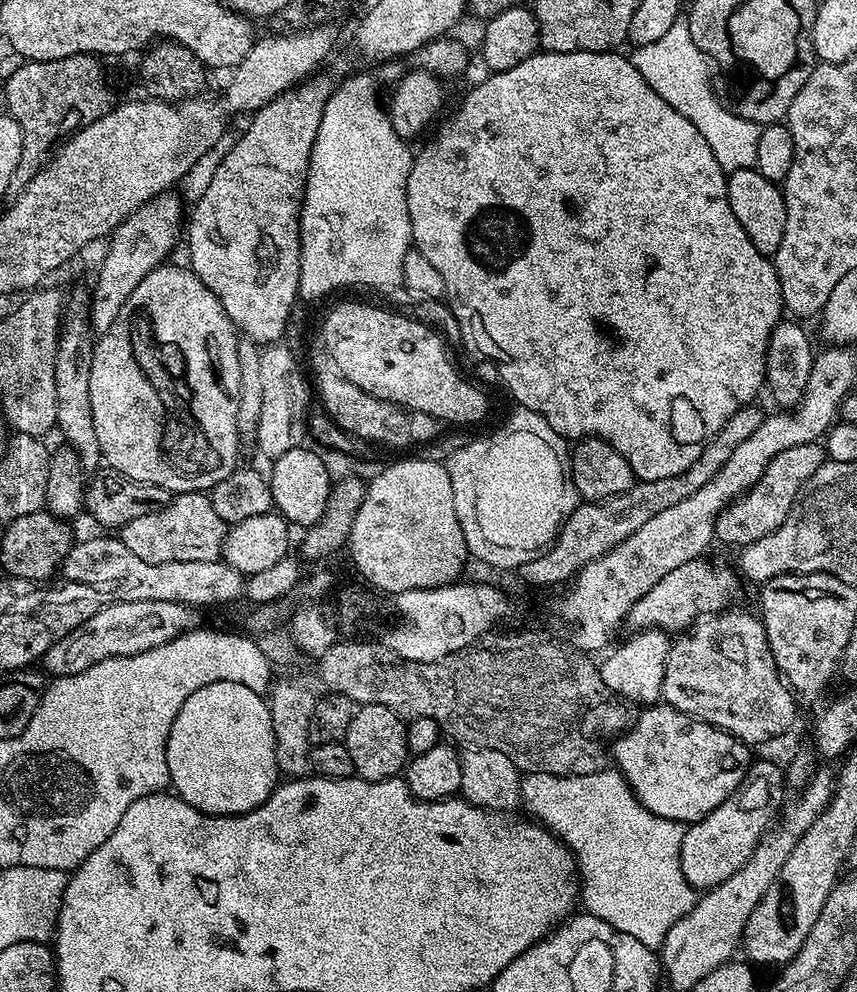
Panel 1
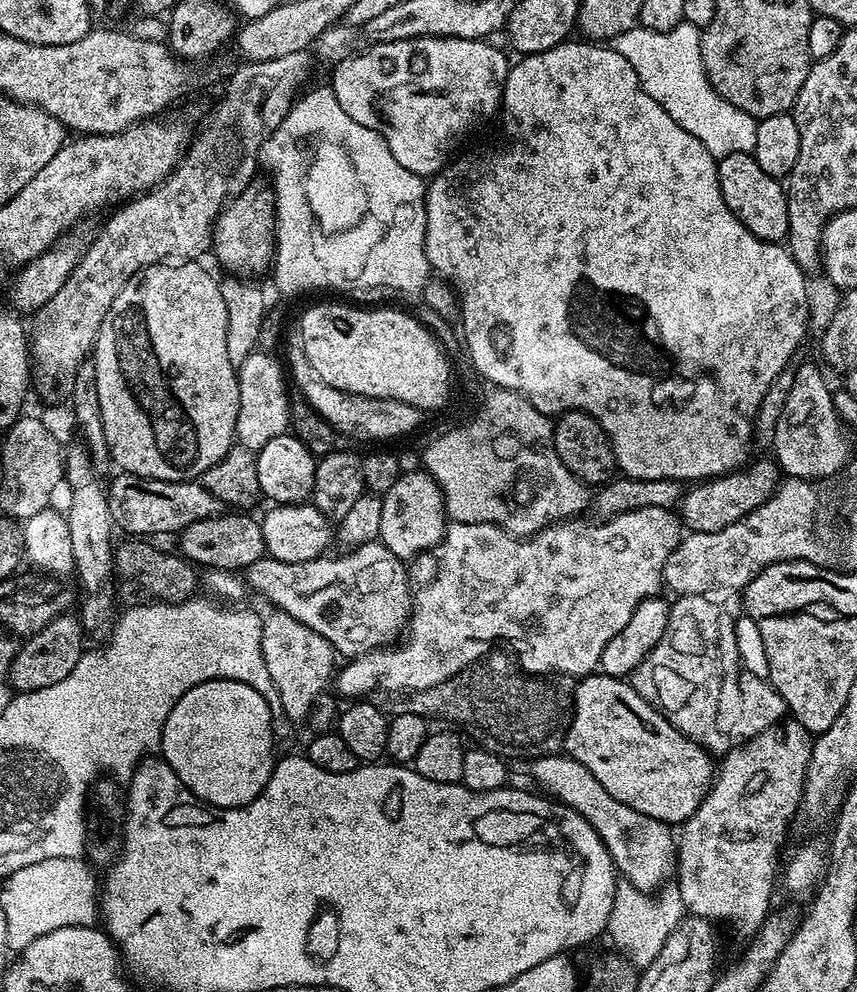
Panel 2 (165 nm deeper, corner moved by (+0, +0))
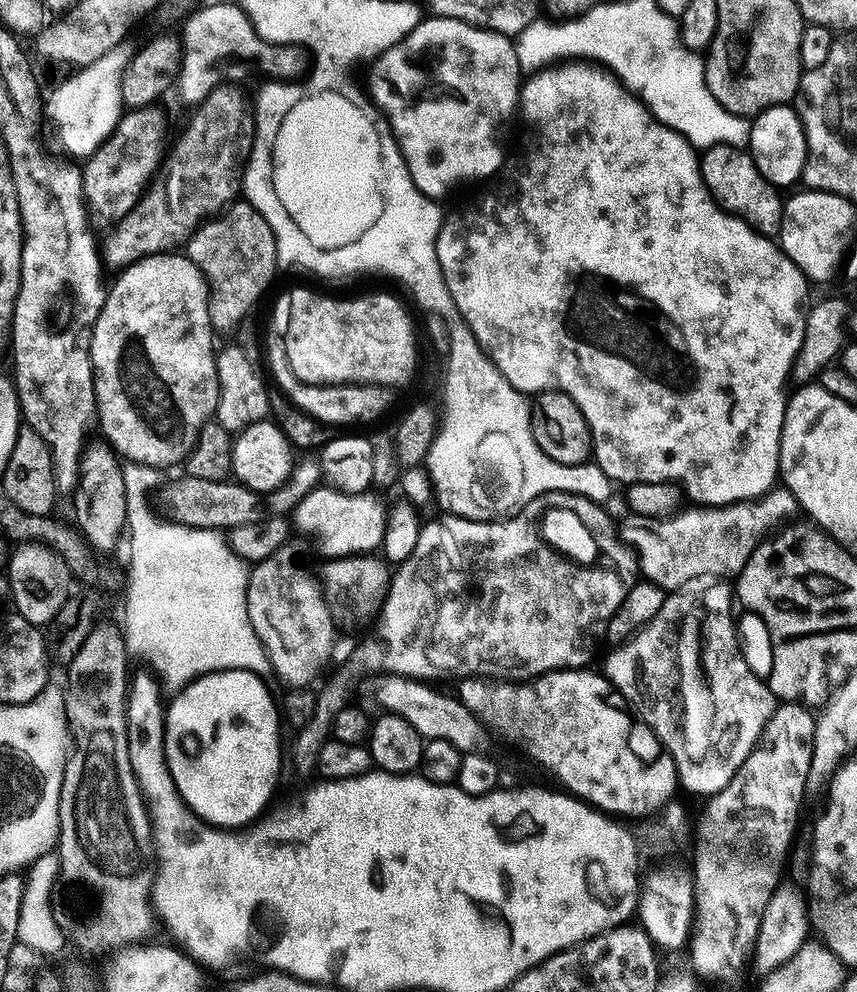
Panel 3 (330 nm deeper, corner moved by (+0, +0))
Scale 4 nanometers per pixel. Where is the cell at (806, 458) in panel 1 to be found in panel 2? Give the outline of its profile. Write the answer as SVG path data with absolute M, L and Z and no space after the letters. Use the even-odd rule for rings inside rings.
M768 458L768 460L754 460L743 470L730 472L723 476L709 479L707 482L693 483L683 493L683 497L678 505L681 525L688 532L726 530L726 526L730 522L738 522L738 518L750 514L750 510L754 510L762 502L770 499L782 483L780 465L772 458Z

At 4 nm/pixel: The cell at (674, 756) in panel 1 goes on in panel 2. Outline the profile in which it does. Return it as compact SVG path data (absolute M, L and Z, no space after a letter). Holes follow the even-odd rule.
M593 674L583 677L575 685L572 722L564 733L563 751L582 762L582 766L586 766L586 770L590 770L590 774L594 774L594 778L602 782L602 790L606 790L610 798L618 798L618 802L638 810L638 814L646 814L666 825L683 825L684 821L698 810L712 786L713 753L679 732L659 708L649 704L647 699L628 683L627 679L618 676Z

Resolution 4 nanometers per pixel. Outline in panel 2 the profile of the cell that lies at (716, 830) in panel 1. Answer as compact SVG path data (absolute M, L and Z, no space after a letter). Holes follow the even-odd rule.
M784 718L781 719L778 724L767 725L764 732L758 734L752 740L746 741L740 745L740 747L732 749L732 751L723 757L724 765L722 765L721 768L719 765L712 786L708 789L708 793L705 794L704 800L698 806L698 810L694 812L692 817L684 821L678 832L678 880L680 876L678 887L684 907L691 915L713 922L719 922L719 920L721 920L722 923L729 924L734 931L741 932L745 938L755 936L756 931L764 925L764 921L767 920L770 915L768 903L772 900L772 879L774 879L775 876L777 879L778 876L778 864L776 868L776 859L780 856L780 847L784 844L784 835L787 834L788 827L792 824L792 819L795 818L796 812L798 816L802 808L804 779L806 778L808 763L810 762L813 739L813 733L804 729L797 720Z

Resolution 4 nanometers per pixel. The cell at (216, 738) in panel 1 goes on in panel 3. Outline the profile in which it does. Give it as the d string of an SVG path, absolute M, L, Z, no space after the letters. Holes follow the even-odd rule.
M222 670L221 672L205 672L203 676L197 676L195 680L184 685L175 693L173 700L169 699L164 714L164 745L166 746L166 762L174 780L176 793L186 802L186 806L196 816L203 818L204 823L211 824L214 828L226 828L235 830L243 828L263 817L269 811L273 803L272 795L276 792L276 783L280 780L280 720L282 724L282 712L272 701L272 692L267 688L265 681L246 670Z

